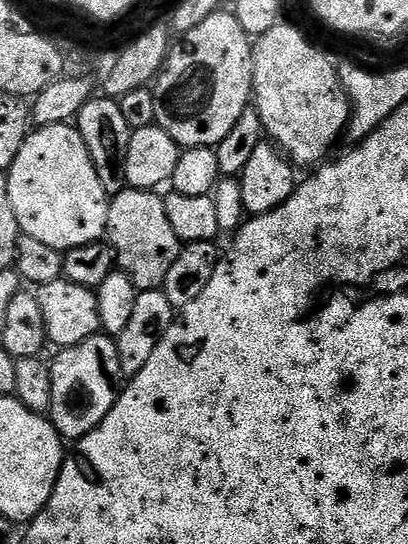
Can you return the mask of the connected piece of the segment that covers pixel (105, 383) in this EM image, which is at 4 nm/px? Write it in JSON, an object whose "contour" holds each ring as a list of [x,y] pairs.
{"contour":[[[99,333],[85,339],[80,345],[63,347],[57,352],[54,363],[49,364],[52,381],[52,401],[48,418],[58,434],[66,441],[83,439],[92,429],[108,417],[124,383],[118,344],[111,336]]]}

